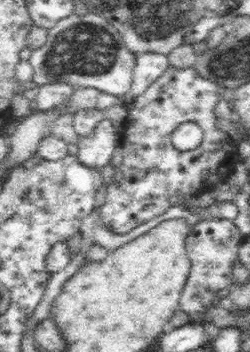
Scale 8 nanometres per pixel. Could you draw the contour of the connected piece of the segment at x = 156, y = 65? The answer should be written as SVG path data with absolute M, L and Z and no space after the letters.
M147 52L147 54L137 54L135 66L133 66L133 82L129 91L121 96L118 104L127 106L141 96L155 80L158 80L165 74L170 67L168 59L163 54Z

